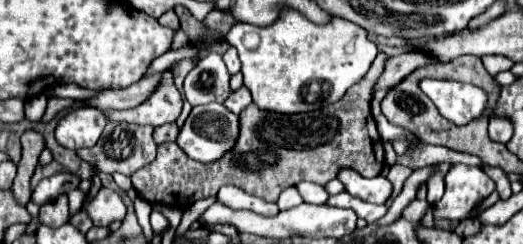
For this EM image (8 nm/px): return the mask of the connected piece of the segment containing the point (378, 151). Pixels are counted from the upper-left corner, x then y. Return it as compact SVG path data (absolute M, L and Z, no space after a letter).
M379 52L367 76L349 88L343 100L315 112L289 116L277 112L271 114L251 102L249 108L239 114L241 134L237 136L233 152L221 160L215 160L213 164L199 164L197 160L187 158L175 142L159 144L157 158L131 176L135 190L147 202L163 202L173 208L187 208L199 198L213 196L225 184L233 184L267 202L277 202L277 196L283 188L295 186L301 180L327 184L343 166L353 168L367 178L381 174L385 154L381 136L377 134L375 118L371 114L371 98L387 60L389 56Z

